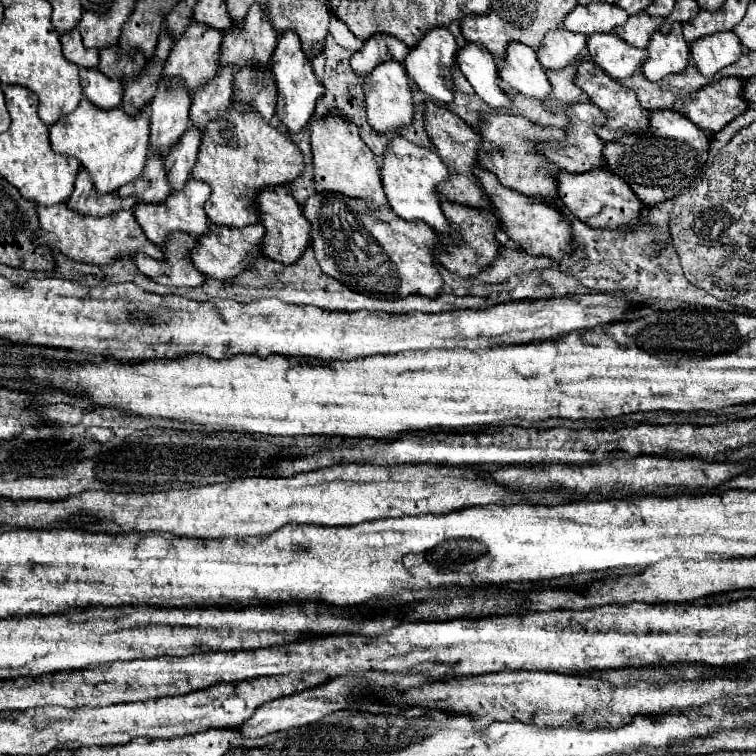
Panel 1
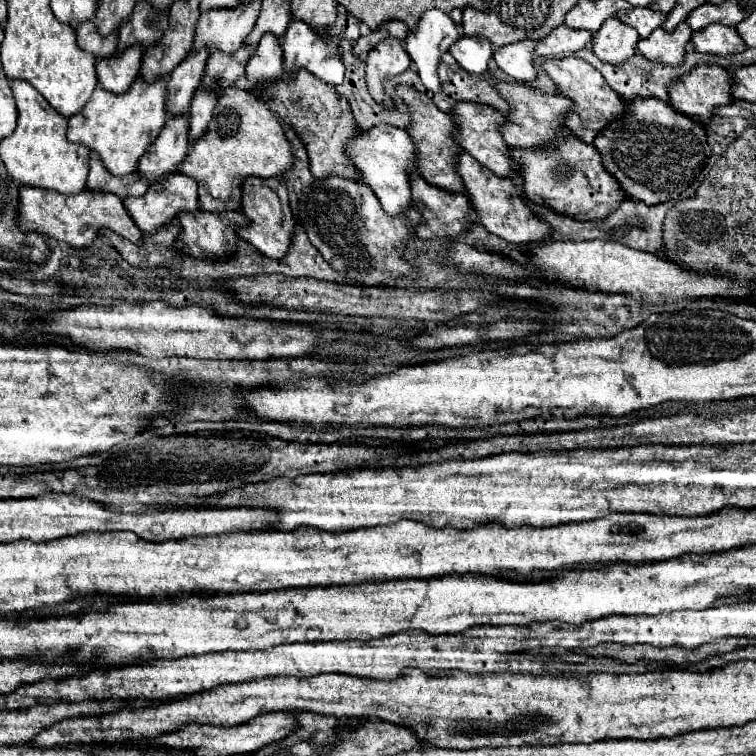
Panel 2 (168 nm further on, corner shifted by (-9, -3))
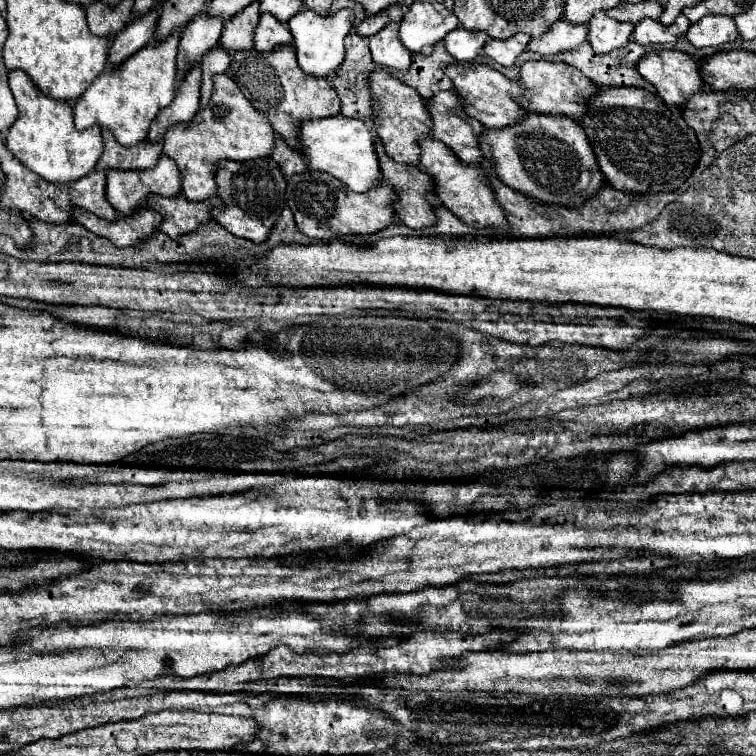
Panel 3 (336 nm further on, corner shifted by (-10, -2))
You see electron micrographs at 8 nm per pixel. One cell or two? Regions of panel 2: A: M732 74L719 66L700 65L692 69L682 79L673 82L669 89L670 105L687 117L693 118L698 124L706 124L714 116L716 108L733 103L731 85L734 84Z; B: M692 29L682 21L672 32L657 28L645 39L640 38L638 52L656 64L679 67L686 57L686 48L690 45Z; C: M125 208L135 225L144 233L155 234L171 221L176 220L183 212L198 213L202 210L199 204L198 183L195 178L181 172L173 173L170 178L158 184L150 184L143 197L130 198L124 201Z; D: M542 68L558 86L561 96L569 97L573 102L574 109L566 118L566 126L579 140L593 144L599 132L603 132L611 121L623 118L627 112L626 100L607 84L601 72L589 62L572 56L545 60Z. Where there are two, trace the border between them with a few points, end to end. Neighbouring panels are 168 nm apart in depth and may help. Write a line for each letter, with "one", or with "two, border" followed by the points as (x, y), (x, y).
A: one
B: one
C: one
D: one

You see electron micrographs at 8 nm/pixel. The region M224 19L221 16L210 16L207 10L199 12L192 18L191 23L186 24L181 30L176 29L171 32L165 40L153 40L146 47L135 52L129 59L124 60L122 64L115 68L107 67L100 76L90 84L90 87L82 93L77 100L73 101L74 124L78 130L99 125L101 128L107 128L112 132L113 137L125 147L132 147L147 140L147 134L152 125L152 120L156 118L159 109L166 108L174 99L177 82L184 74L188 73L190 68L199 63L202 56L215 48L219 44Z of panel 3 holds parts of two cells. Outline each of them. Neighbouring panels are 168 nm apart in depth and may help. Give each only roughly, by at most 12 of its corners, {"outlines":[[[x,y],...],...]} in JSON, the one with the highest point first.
{"outlines":[[[203,10],[180,30],[177,75],[219,44],[221,16]],[[181,31],[107,67],[73,101],[78,130],[147,140],[174,99]]]}

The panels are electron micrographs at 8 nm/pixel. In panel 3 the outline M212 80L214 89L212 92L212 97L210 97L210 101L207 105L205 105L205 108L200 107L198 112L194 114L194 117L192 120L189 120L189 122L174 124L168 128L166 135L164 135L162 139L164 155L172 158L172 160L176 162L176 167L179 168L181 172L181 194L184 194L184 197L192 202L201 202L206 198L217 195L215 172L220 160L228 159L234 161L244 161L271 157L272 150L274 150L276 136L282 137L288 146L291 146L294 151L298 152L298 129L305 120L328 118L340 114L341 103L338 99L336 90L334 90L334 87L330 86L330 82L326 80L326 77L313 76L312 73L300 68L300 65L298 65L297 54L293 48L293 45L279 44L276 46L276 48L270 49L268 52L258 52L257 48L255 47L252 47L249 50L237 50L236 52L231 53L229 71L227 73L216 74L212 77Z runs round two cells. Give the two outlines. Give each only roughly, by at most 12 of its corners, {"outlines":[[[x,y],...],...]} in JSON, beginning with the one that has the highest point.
{"outlines":[[[293,45],[231,53],[228,73],[299,151],[305,120],[340,114],[326,77]],[[229,73],[163,136],[192,202],[220,160],[271,157],[276,135]]]}

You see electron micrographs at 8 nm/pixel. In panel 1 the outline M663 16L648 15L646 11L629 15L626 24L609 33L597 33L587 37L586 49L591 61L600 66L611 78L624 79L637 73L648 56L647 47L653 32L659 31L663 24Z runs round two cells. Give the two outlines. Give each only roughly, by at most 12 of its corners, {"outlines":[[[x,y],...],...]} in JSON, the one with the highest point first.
{"outlines":[[[629,15],[615,33],[629,46],[647,49],[663,16]],[[615,31],[588,36],[591,61],[616,80],[637,73],[647,49]]]}

